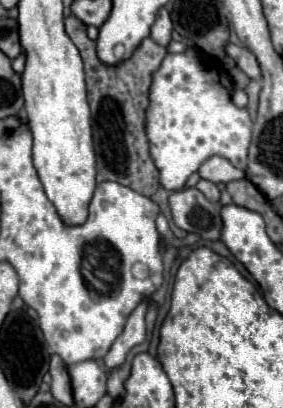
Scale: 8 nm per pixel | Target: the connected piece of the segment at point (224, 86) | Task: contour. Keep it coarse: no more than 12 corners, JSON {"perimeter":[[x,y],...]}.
{"perimeter":[[168,52],[146,132],[166,190],[214,154],[246,168],[252,120],[222,64]]}

